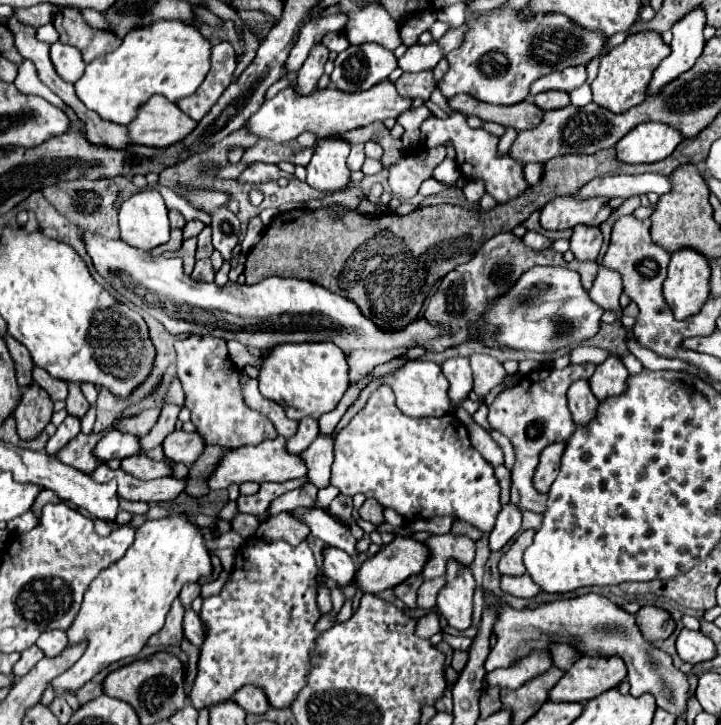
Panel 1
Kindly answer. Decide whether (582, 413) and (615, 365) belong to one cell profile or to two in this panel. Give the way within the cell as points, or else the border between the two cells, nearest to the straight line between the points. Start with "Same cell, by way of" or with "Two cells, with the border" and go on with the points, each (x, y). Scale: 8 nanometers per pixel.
Two cells, with the border (588, 380), (591, 392), (593, 392), (595, 398), (600, 403)

